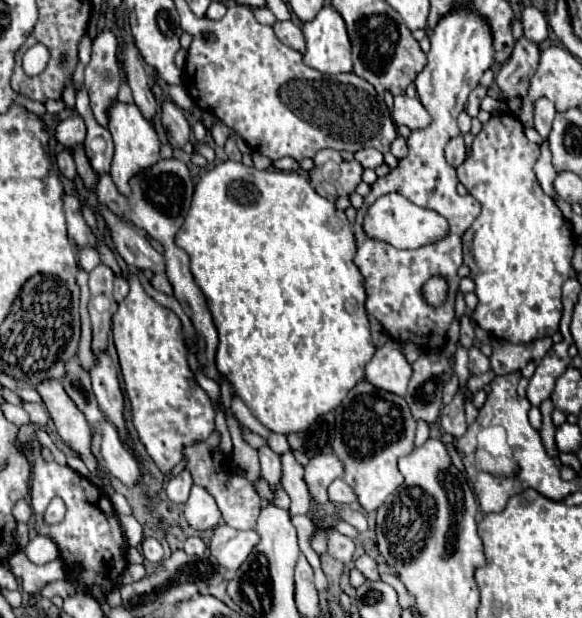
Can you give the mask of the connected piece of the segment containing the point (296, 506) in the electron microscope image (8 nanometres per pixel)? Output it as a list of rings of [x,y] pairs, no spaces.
[[[291,451],[281,455],[281,463],[283,463],[281,483],[283,483],[283,489],[287,491],[287,495],[291,497],[289,513],[291,515],[307,513],[309,511],[309,489],[303,481],[303,467],[295,461]]]

